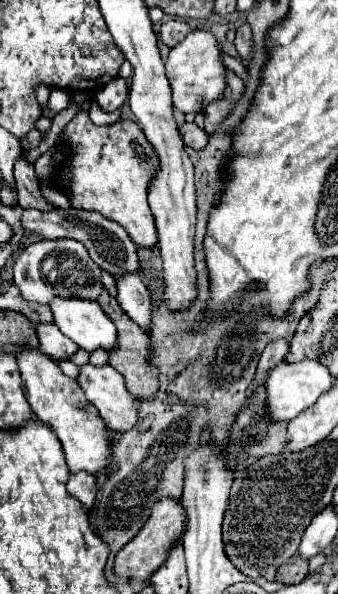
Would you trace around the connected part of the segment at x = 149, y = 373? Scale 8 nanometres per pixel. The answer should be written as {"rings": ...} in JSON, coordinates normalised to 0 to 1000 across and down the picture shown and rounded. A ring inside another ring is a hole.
{"rings":[[[305,483],[305,493],[287,500],[287,510],[328,534],[328,540],[346,551],[346,581],[334,588],[322,588],[322,614],[364,631],[370,648],[376,648],[376,655],[382,655],[388,665],[399,665],[405,672],[447,668],[464,658],[464,628],[441,614],[441,591],[447,591],[447,584],[441,584],[441,574],[435,574],[435,557],[417,554],[411,547],[399,547],[364,527],[364,520],[352,520],[352,510],[340,507],[340,500],[311,483]]]}

